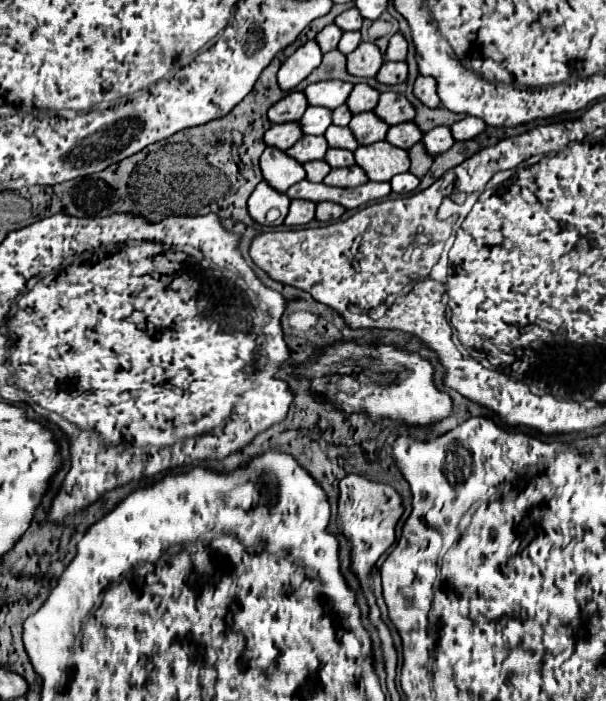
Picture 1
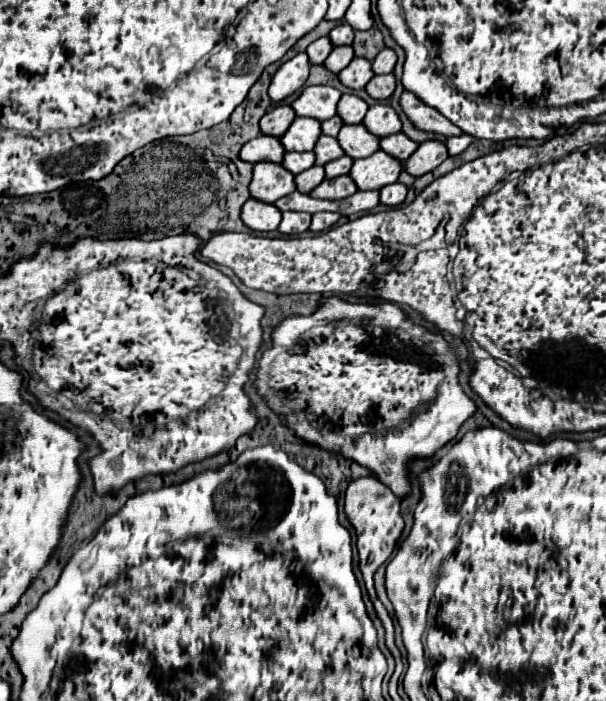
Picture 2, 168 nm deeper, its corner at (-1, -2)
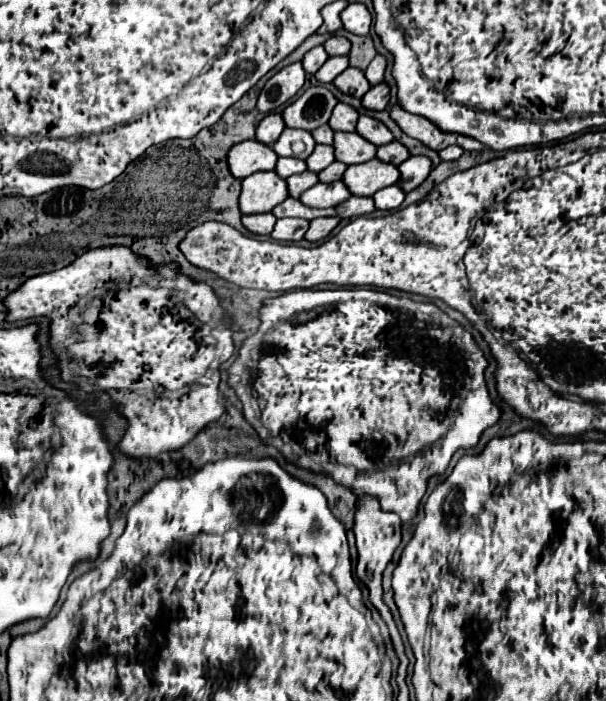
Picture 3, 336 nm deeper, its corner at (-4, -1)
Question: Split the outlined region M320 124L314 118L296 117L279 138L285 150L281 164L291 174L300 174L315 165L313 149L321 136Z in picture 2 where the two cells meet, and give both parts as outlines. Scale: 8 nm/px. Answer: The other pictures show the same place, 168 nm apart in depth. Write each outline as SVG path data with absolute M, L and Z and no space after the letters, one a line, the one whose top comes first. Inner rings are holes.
M296 117L288 130L279 138L285 152L313 151L318 138L321 136L320 124L314 118Z
M313 151L303 153L285 152L281 164L291 174L300 174L300 172L304 172L304 170L308 170L315 165L315 154Z

